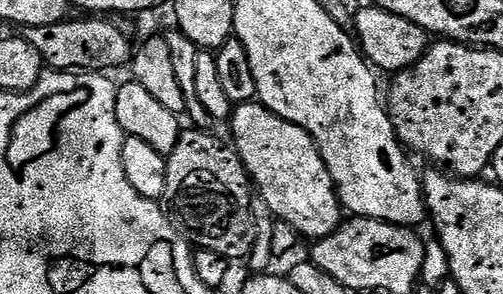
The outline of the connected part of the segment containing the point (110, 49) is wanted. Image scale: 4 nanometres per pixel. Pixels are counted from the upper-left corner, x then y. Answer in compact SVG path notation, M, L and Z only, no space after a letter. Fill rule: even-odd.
M88 16L85 22L65 20L58 24L25 26L24 37L42 56L45 67L52 72L112 72L115 66L129 65L134 53L134 42L115 26L115 21L104 16Z

